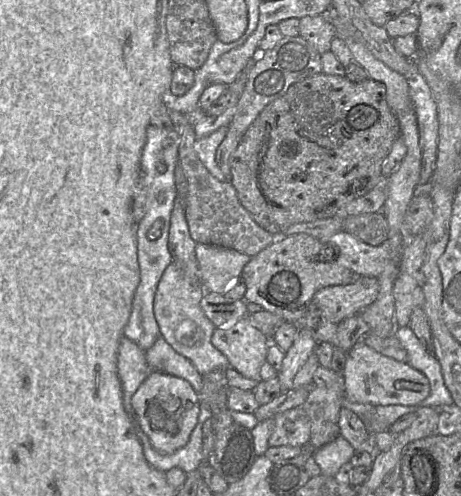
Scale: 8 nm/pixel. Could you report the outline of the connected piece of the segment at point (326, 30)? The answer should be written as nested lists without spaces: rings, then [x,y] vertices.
[[[327,15],[306,16],[299,22],[299,35],[320,55],[330,50],[335,32]]]

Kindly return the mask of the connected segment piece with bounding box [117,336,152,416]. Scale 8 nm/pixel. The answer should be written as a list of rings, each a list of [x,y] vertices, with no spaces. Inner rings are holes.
[[[124,336],[120,340],[118,350],[117,372],[122,385],[124,407],[134,416],[132,396],[150,375],[152,369],[147,363],[145,350]]]

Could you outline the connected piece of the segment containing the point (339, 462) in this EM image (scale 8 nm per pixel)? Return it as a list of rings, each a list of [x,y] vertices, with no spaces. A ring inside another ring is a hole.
[[[339,434],[317,449],[313,457],[321,469],[321,475],[335,477],[341,466],[351,461],[354,452],[353,446]]]

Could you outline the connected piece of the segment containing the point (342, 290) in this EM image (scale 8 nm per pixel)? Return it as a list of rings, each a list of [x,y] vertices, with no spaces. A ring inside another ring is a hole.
[[[356,276],[350,284],[321,288],[314,294],[310,304],[317,306],[329,321],[339,324],[371,304],[378,292],[376,277]]]

